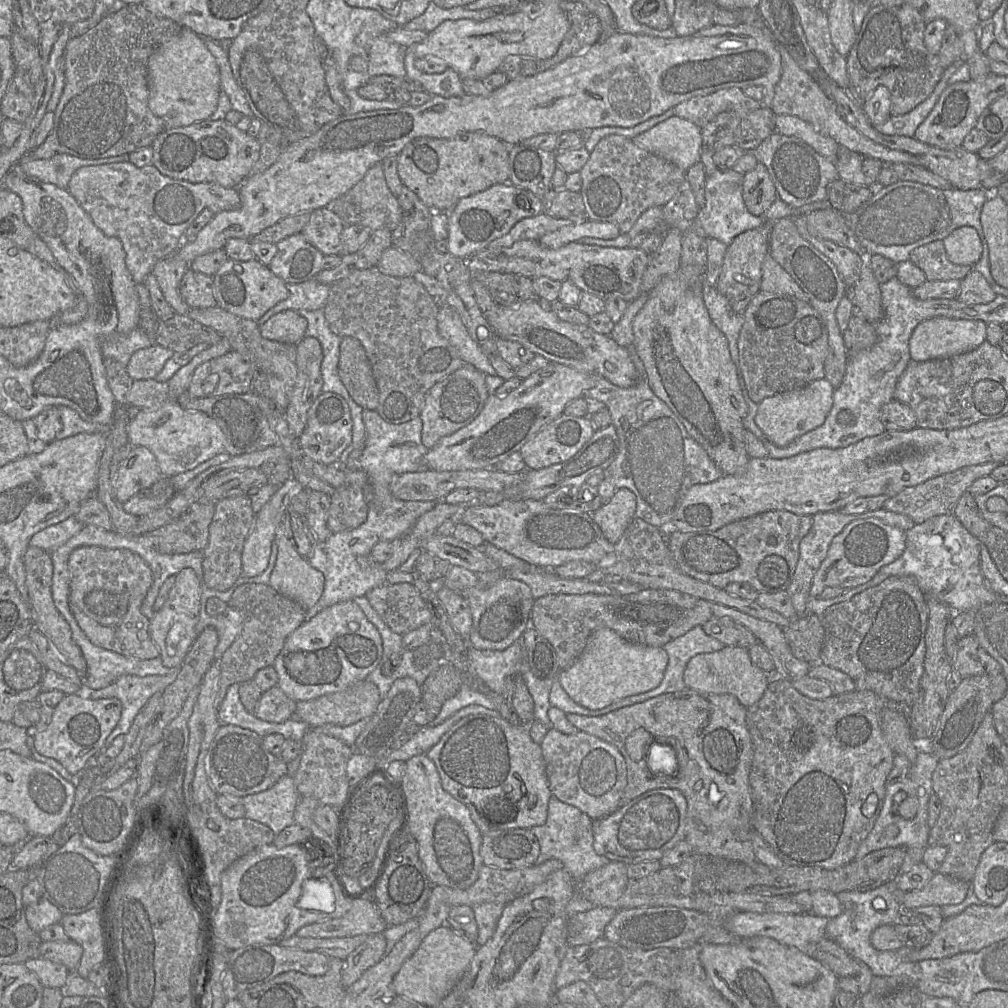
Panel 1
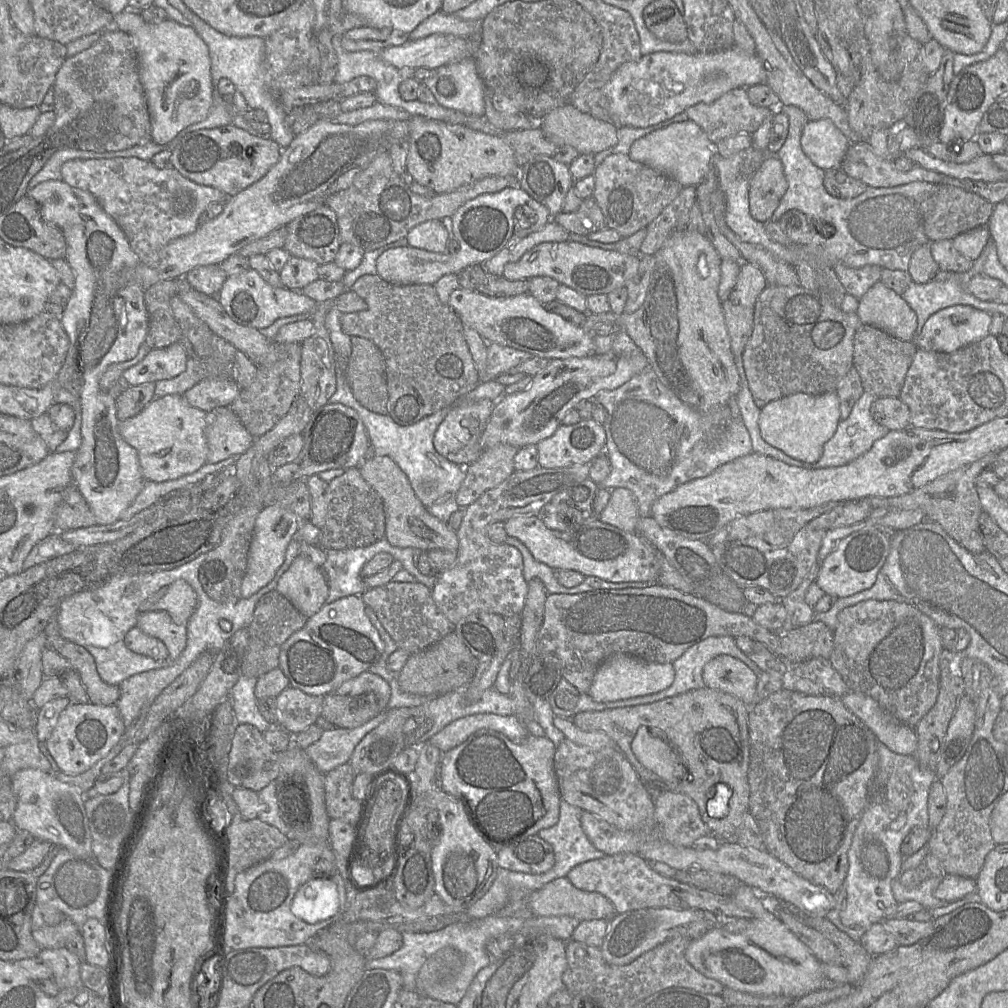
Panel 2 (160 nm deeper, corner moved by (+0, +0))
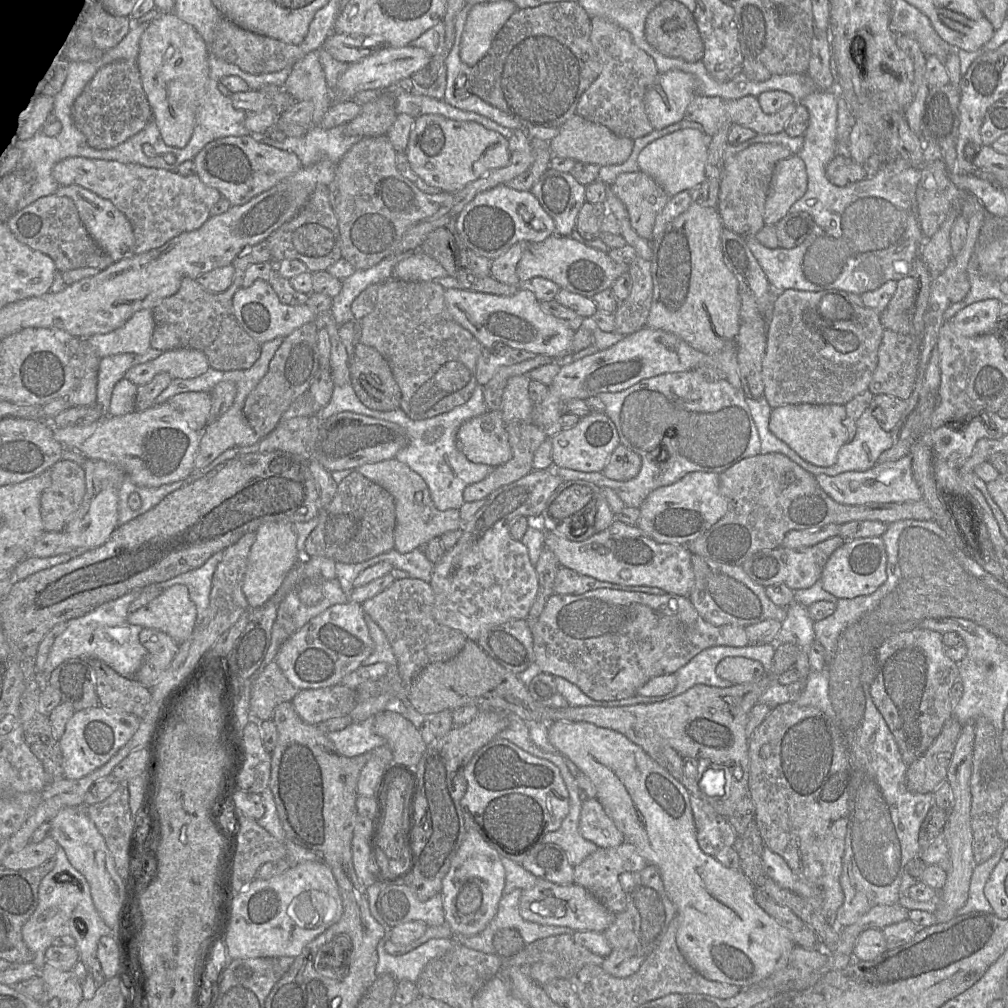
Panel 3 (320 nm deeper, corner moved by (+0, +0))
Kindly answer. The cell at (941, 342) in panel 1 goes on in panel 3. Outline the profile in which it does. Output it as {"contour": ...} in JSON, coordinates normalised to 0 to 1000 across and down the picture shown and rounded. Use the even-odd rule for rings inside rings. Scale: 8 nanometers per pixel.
{"contour":[[[983,296],[957,304],[942,316],[946,329],[959,334],[984,329],[993,302],[990,297]]]}

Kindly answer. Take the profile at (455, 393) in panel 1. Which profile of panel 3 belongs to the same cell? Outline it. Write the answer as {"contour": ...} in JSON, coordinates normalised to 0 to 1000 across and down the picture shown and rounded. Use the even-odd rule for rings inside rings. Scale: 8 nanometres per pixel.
{"contour":[[[495,407],[461,418],[453,428],[452,442],[465,457],[488,463],[502,459],[508,452]]]}

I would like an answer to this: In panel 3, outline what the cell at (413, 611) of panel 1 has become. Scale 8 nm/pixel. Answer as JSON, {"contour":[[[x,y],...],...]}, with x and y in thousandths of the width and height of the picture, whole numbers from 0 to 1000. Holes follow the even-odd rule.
{"contour":[[[411,573],[392,575],[381,586],[358,599],[361,608],[382,628],[403,682],[407,681],[423,661],[442,657],[454,650],[463,636],[457,626],[433,617],[430,600],[431,590],[427,578]]]}

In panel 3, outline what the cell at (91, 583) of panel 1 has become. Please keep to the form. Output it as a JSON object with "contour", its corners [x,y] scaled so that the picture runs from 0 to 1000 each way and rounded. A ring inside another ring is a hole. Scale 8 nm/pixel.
{"contour":[[[142,623],[138,628],[138,636],[145,643],[146,651],[133,674],[149,684],[169,661],[178,645],[178,639],[167,629],[152,623]]]}

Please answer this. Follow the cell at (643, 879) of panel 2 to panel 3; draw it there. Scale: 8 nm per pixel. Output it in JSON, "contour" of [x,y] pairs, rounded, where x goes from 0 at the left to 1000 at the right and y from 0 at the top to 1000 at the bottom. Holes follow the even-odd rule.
{"contour":[[[619,834],[617,837],[605,841],[593,841],[569,860],[568,876],[581,881],[606,906],[612,907],[621,901],[621,888],[615,877],[615,868],[621,865],[636,864],[643,855],[633,846],[629,838]]]}

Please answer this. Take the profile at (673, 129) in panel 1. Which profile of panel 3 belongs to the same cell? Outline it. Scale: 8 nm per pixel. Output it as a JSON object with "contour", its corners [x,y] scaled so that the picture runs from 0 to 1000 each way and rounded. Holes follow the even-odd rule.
{"contour":[[[682,127],[667,131],[644,142],[634,152],[634,169],[647,176],[660,190],[668,195],[682,188],[692,187],[700,178],[699,163],[702,137],[697,130]]]}

